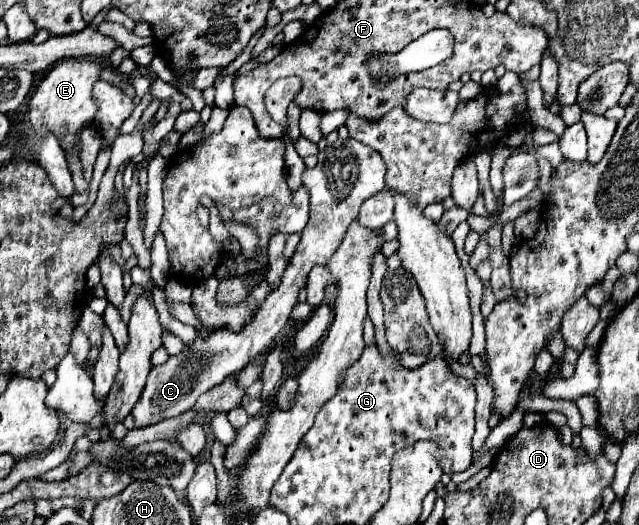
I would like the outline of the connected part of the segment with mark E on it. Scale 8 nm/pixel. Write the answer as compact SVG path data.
M90 58L58 62L28 102L28 120L34 126L34 134L40 134L40 138L44 138L44 134L54 134L64 150L72 150L72 138L78 138L78 132L94 118L98 110L92 102L92 86L100 78L100 70L100 64Z

